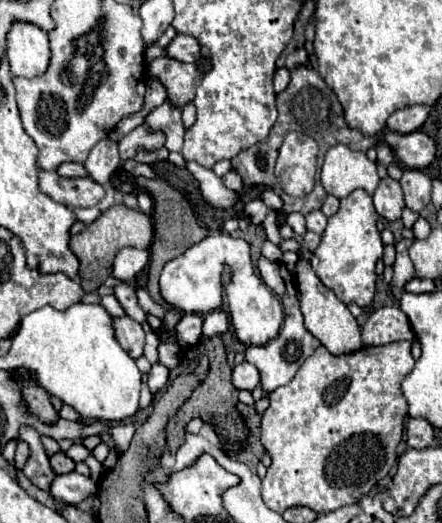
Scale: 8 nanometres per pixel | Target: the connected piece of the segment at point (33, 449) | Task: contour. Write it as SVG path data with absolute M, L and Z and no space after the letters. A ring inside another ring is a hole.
M22 428L20 430L20 440L28 442L30 444L30 458L26 462L26 466L22 468L24 476L34 484L38 486L40 490L48 490L50 484L54 482L56 478L56 472L50 468L50 460L48 460L48 454L40 442L40 434L32 428Z

